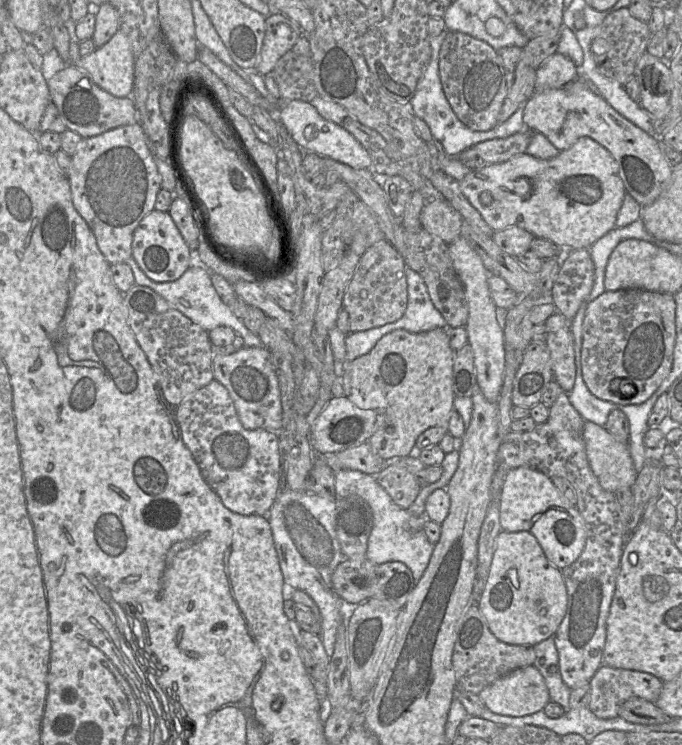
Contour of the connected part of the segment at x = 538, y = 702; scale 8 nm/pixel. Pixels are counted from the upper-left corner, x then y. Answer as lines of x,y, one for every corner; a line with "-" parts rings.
533,666
515,669
497,679
478,693
483,704
490,711
505,716
526,716
543,710
550,702
549,691
539,670

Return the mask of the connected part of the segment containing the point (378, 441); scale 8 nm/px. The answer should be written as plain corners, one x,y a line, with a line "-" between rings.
436,328
421,333
404,329
384,335
372,350
353,361
344,361
342,387
344,396
363,410
376,413
374,432
368,442
386,462
409,456
417,437
434,426
447,426
454,410
453,366
455,352
450,347
446,329

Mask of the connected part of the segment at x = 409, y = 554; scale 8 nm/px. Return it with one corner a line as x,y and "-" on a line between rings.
335,470
335,498
343,499
349,496
362,498
372,510
373,525
367,541
366,557
375,565
393,561
404,563
411,570
416,585
427,568
434,548
424,531
410,530
409,512
393,502
375,476
357,470

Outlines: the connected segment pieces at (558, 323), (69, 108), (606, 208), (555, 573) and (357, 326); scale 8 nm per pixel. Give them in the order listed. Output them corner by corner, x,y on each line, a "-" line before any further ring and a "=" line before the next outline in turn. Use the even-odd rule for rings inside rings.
559,312
544,323
547,330
546,345
550,351
554,380
565,392
575,384
576,365
570,322
=
68,63
47,80
50,101
57,107
67,127
82,138
97,136
110,129
138,123
137,110
131,96
115,97
96,85
86,70
=
582,137
578,139
577,142
573,144
569,149
559,152
556,157
549,160
539,159
528,155
527,153
522,153
502,163
488,165
479,170
470,170
470,172
461,181
459,181
459,185
463,195
466,197
469,203
480,213
483,220
493,231
496,232
504,230
510,226
518,226
519,228
530,232
536,238
543,238
553,242
562,250
590,248
597,240
599,240
614,227
616,227
616,218
626,194
626,190
620,177
619,168
616,161
603,146
589,137
-
520,179
525,179
527,181
526,186
520,187
517,185
-
482,192
489,192
492,195
493,202
491,205
484,206
480,203
479,197
=
502,530
496,538
484,588
476,599
493,635
504,643
534,646
554,637
565,616
567,603
562,570
550,563
537,539
528,531
=
386,239
376,242
366,250
342,299
342,307
349,314
350,332
365,331
393,323
404,315
408,301
406,268
403,257

